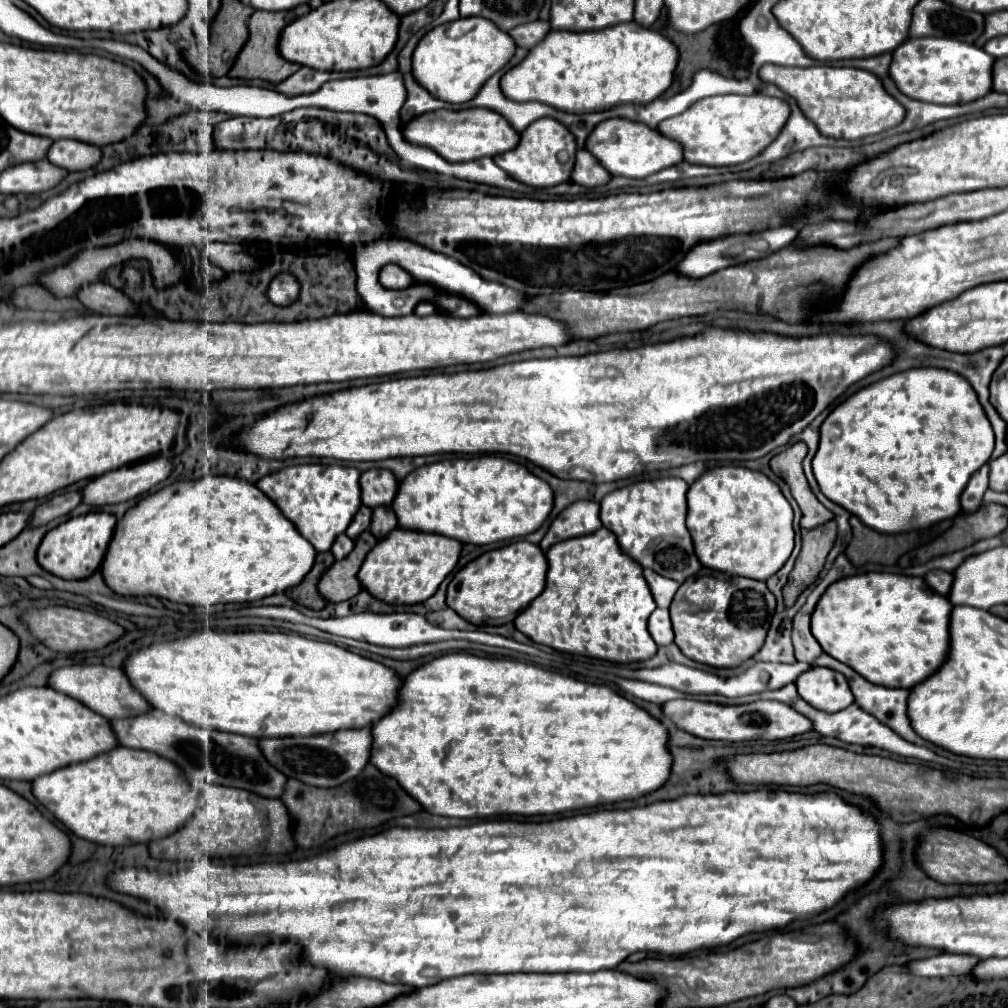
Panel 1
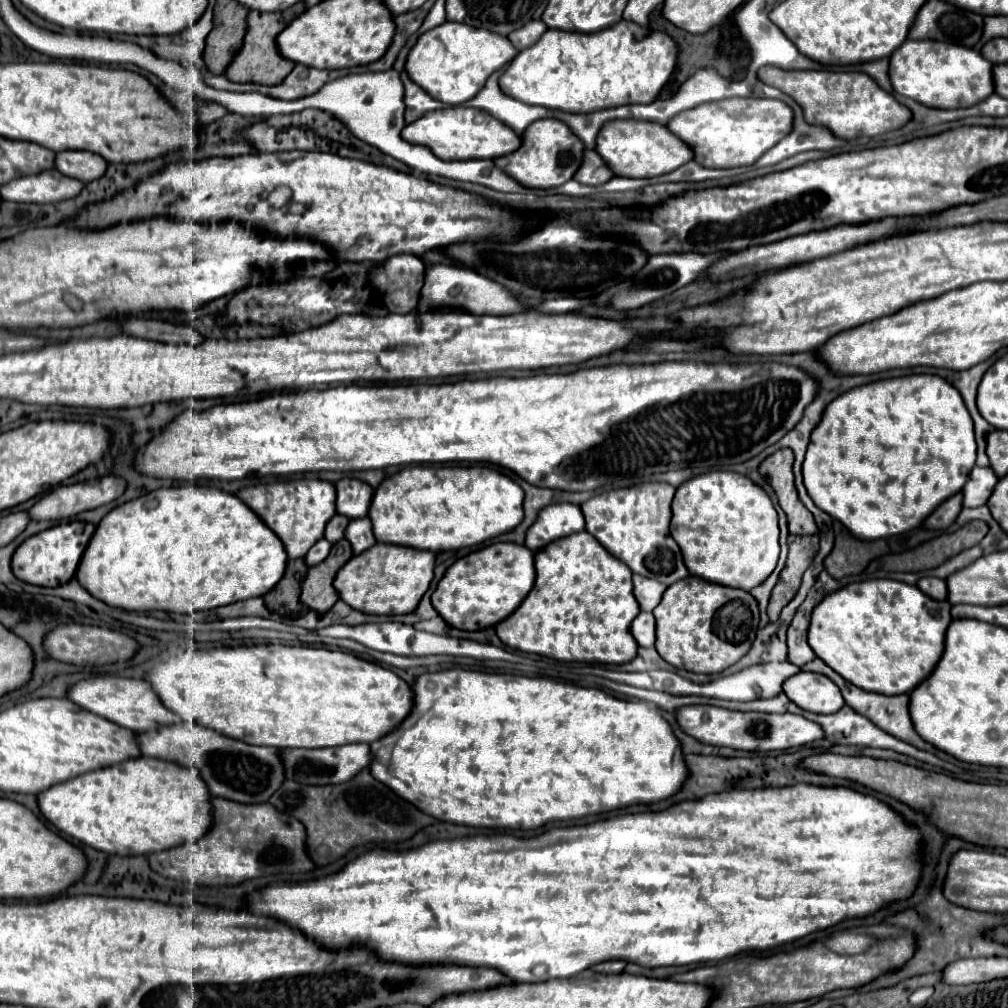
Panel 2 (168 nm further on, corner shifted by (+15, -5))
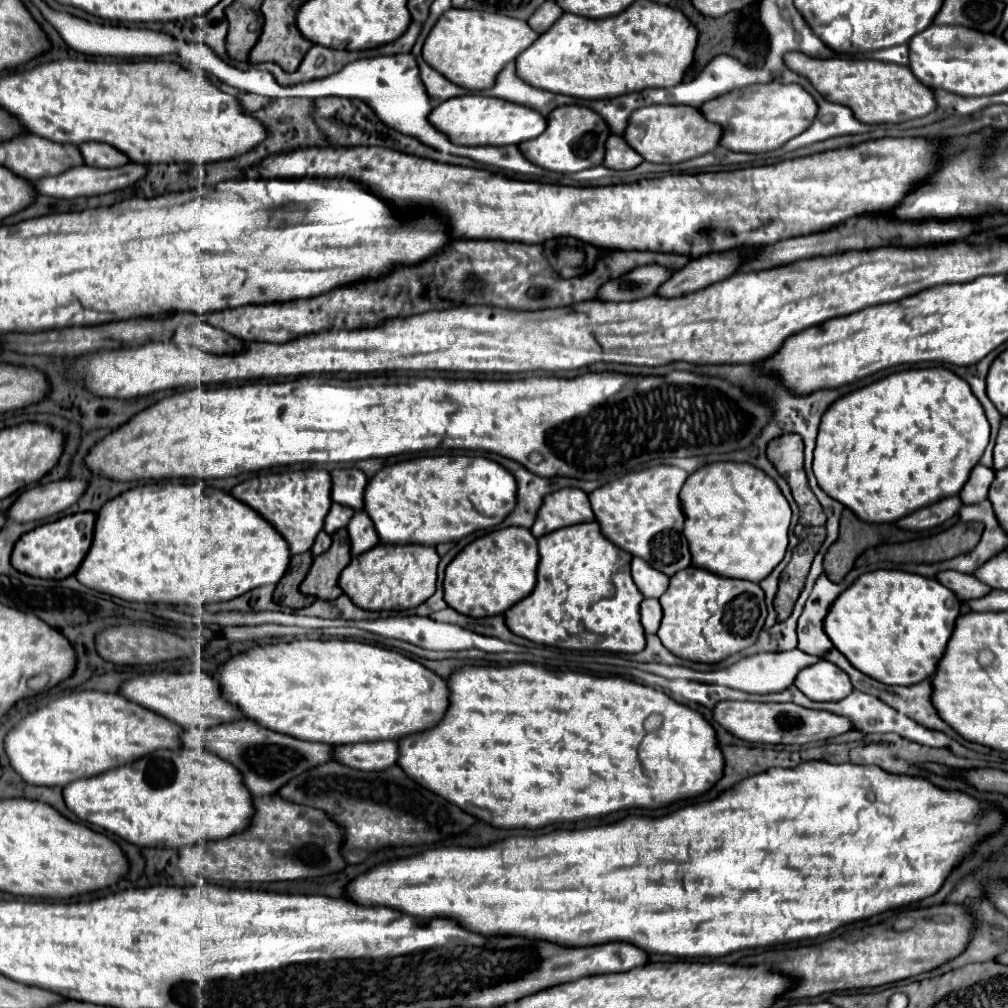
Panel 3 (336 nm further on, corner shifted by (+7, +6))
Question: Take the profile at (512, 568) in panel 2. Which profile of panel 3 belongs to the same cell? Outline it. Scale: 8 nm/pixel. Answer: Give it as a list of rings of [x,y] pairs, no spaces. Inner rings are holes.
[[[512,526],[492,530],[462,548],[446,566],[444,600],[456,612],[472,618],[504,614],[532,592],[536,584],[536,566],[538,544],[528,528]]]

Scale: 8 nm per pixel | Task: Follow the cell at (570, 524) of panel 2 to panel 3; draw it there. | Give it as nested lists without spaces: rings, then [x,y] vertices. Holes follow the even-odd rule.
[[[562,488],[544,498],[544,504],[538,510],[536,522],[530,532],[534,538],[540,538],[558,528],[592,520],[594,512],[590,508],[586,492],[582,492],[580,488]]]

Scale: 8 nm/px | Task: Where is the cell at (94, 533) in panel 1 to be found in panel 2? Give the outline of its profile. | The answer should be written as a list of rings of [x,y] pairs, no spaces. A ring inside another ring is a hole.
[[[68,521],[68,523],[60,523],[54,525],[38,535],[28,537],[14,553],[12,557],[12,571],[18,579],[32,583],[32,585],[40,585],[40,587],[58,587],[68,583],[80,563],[80,557],[90,541],[90,537],[94,535],[94,525],[86,523],[86,521]]]

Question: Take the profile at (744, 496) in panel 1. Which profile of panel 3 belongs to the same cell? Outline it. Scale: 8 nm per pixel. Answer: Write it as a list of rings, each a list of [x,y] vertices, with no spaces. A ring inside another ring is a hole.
[[[714,462],[696,470],[686,478],[682,486],[680,504],[686,518],[684,536],[688,538],[694,566],[700,566],[712,574],[720,574],[726,578],[744,578],[760,582],[782,562],[788,548],[788,526],[792,510],[778,484],[752,464]]]

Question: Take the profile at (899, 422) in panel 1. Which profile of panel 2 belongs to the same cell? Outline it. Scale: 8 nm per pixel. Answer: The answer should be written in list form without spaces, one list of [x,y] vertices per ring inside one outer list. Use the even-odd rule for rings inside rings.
[[[906,375],[906,377],[866,383],[862,387],[850,389],[844,395],[836,397],[826,407],[826,411],[822,415],[822,421],[812,431],[812,439],[810,439],[806,459],[804,459],[804,465],[802,465],[802,475],[804,475],[804,485],[808,489],[808,495],[812,497],[816,507],[820,507],[830,517],[838,519],[858,539],[882,539],[882,537],[892,537],[892,535],[898,535],[902,531],[920,527],[926,521],[926,517],[942,501],[946,501],[948,497],[952,497],[952,493],[958,493],[964,487],[964,483],[968,481],[968,475],[970,475],[970,471],[974,467],[974,461],[976,461],[974,425],[972,425],[972,417],[970,417],[964,401],[960,397],[960,393],[956,393],[956,389],[938,375]]]

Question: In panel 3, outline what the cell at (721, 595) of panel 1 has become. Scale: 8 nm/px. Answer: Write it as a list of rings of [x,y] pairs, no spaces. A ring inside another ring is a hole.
[[[688,566],[670,578],[668,590],[660,596],[664,612],[658,638],[680,658],[714,664],[752,646],[766,620],[764,592],[748,580],[732,580],[708,570]]]

